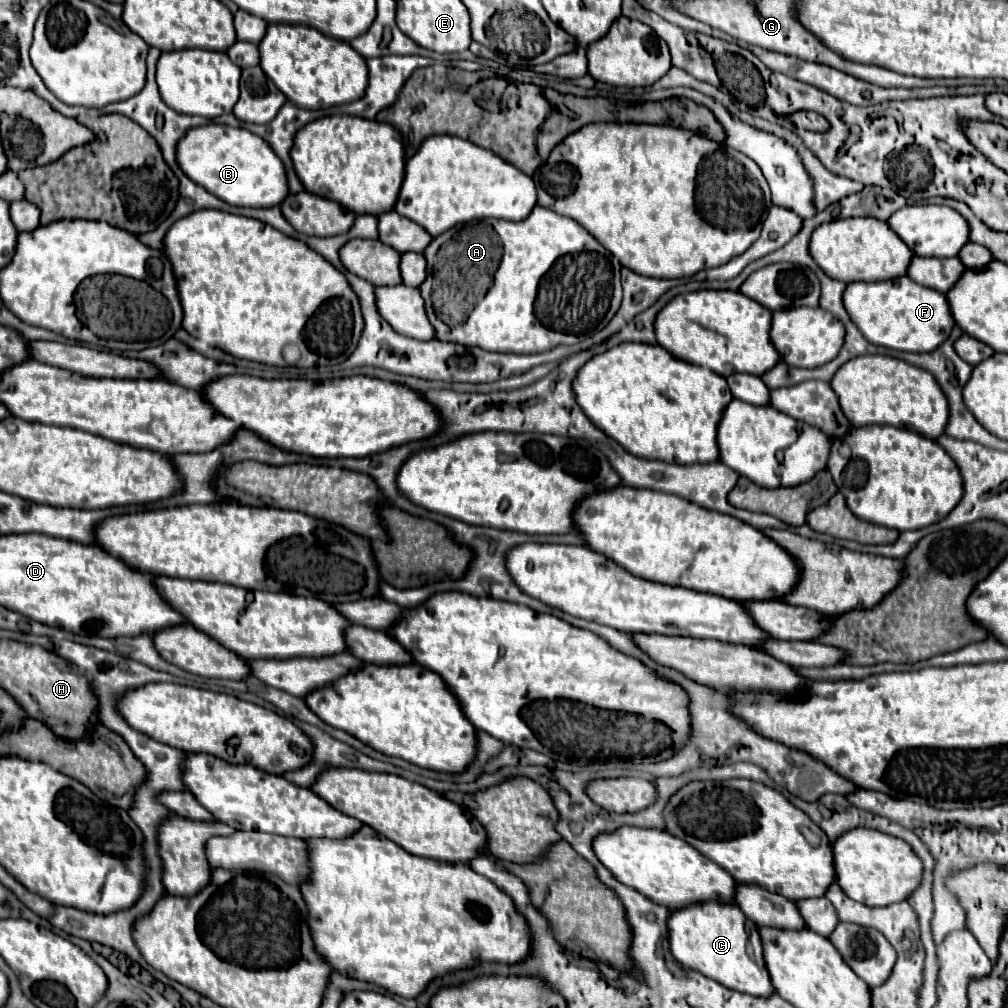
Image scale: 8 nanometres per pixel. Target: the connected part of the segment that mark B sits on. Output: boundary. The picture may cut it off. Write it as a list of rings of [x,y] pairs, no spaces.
[[[221,124],[191,128],[177,144],[177,160],[193,182],[199,182],[205,190],[233,206],[279,206],[289,192],[285,166],[279,156],[261,136],[245,128]]]

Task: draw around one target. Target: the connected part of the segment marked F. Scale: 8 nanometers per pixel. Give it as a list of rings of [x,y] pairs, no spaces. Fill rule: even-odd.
[[[899,276],[885,282],[851,282],[843,298],[855,326],[869,342],[877,346],[903,352],[933,352],[949,338],[955,326],[947,296],[913,282],[909,276]]]

